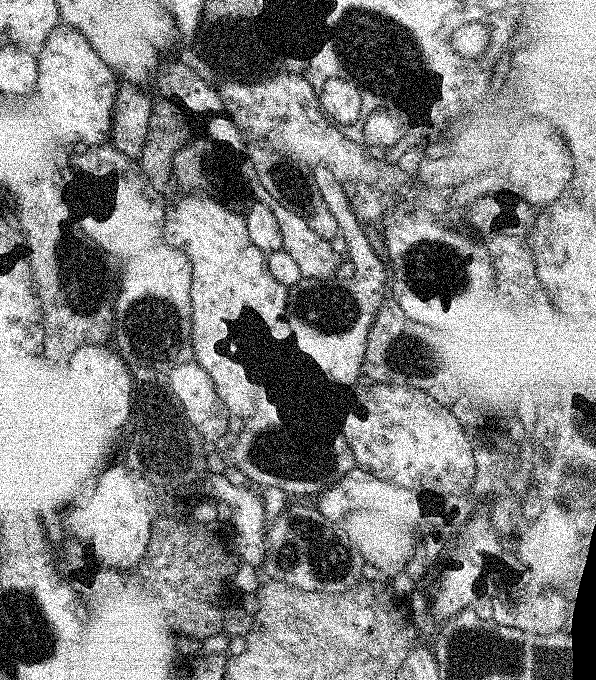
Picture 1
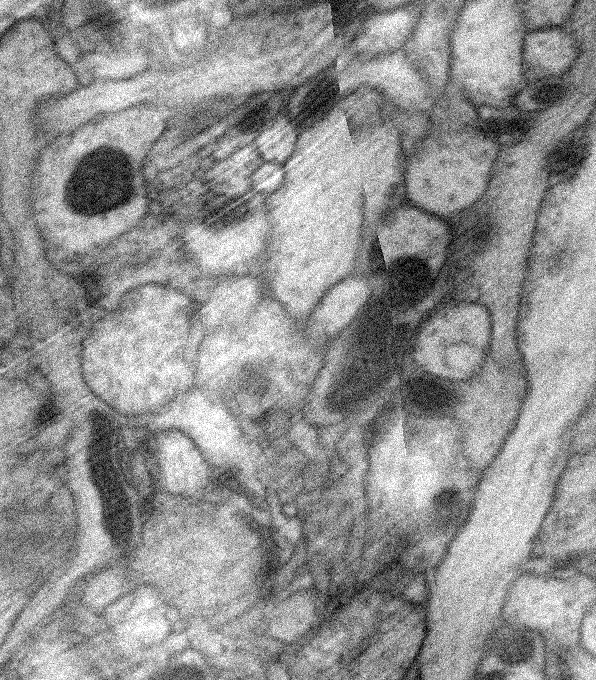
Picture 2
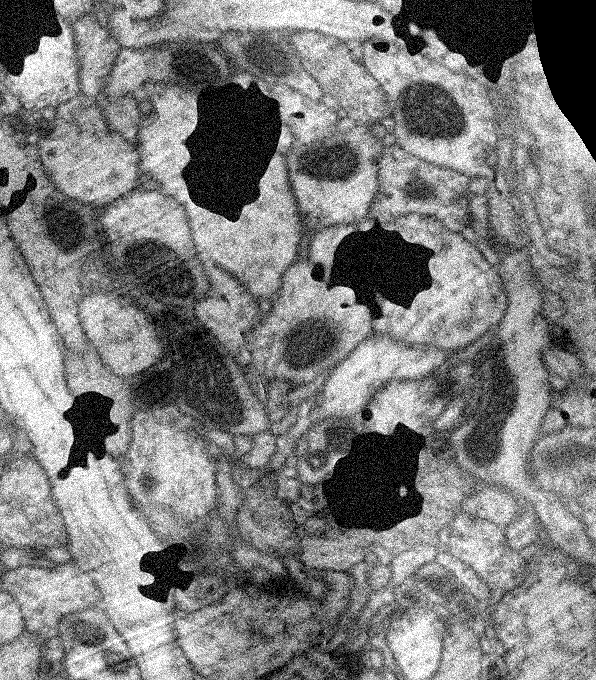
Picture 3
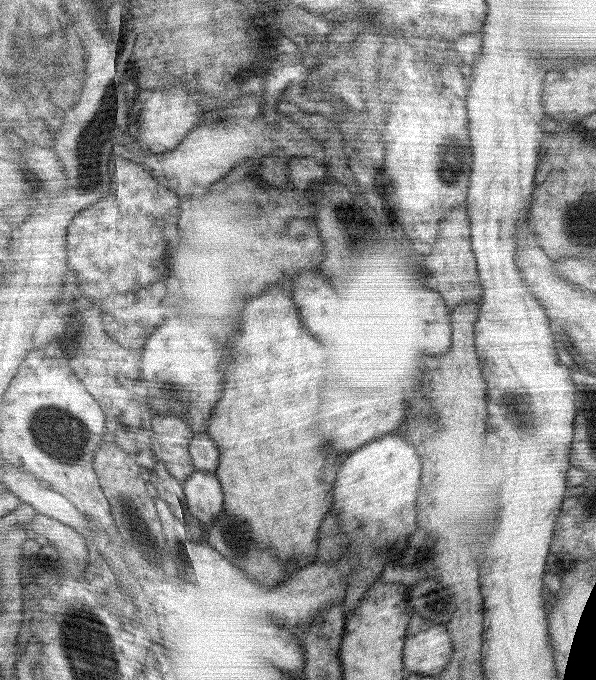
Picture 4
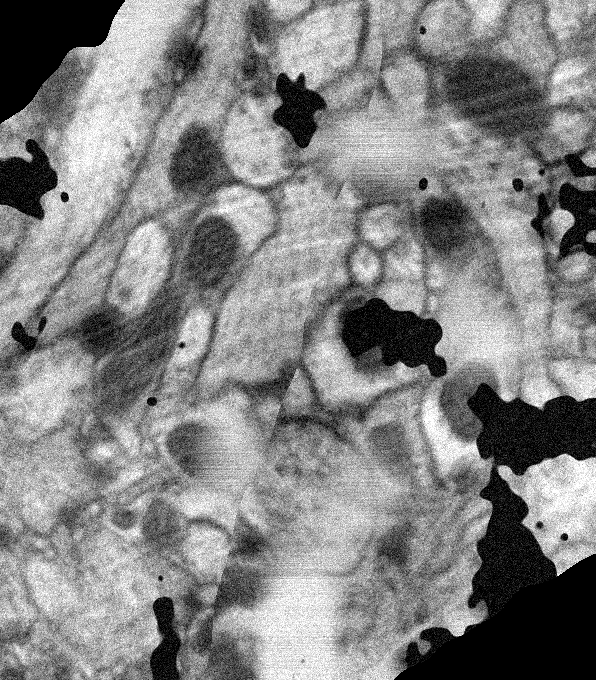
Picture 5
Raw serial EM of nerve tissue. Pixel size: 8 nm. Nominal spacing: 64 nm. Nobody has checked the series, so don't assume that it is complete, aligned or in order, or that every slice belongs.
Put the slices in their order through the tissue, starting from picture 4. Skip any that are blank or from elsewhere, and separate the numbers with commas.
4, 2, 3, 5, 1

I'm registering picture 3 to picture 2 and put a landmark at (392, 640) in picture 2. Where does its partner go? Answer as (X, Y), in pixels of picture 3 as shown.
(216, 643)

